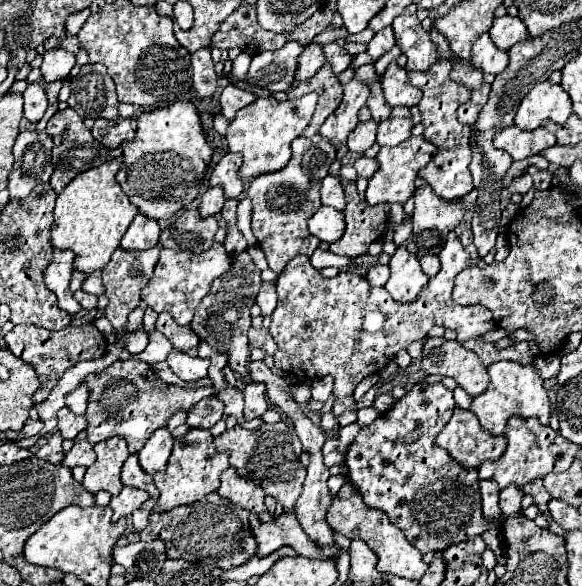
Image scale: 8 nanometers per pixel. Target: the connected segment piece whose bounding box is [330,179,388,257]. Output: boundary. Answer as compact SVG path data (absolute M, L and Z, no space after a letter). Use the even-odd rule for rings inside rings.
M340 179L340 181L346 191L346 201L348 201L344 209L346 231L340 241L330 245L330 251L336 255L358 257L366 253L370 243L382 239L388 225L388 217L386 217L384 205L372 207L366 201L362 201L362 197L356 197L358 193L356 181L346 181L346 179ZM350 197L356 197L356 199L350 199Z

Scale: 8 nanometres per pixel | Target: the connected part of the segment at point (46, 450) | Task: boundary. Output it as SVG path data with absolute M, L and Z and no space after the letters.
M54 433L54 435L50 437L50 441L48 441L44 447L38 449L36 455L42 457L42 459L48 459L50 463L56 463L56 465L58 465L58 463L64 459L64 451L62 451L62 435L60 435L60 433Z

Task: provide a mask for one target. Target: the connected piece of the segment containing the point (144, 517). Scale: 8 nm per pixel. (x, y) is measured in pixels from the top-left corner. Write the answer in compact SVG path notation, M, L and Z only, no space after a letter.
M152 497L152 499L148 499L138 511L132 513L132 525L134 525L134 529L136 529L138 533L148 525L148 515L152 513L152 507L154 507L156 501L157 499Z

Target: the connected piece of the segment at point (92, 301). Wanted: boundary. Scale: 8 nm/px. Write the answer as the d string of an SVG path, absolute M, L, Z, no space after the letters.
M76 291L74 297L76 297L76 301L82 305L82 309L86 309L86 311L96 309L96 303L98 303L98 297L96 297L96 295L88 295L86 291Z

